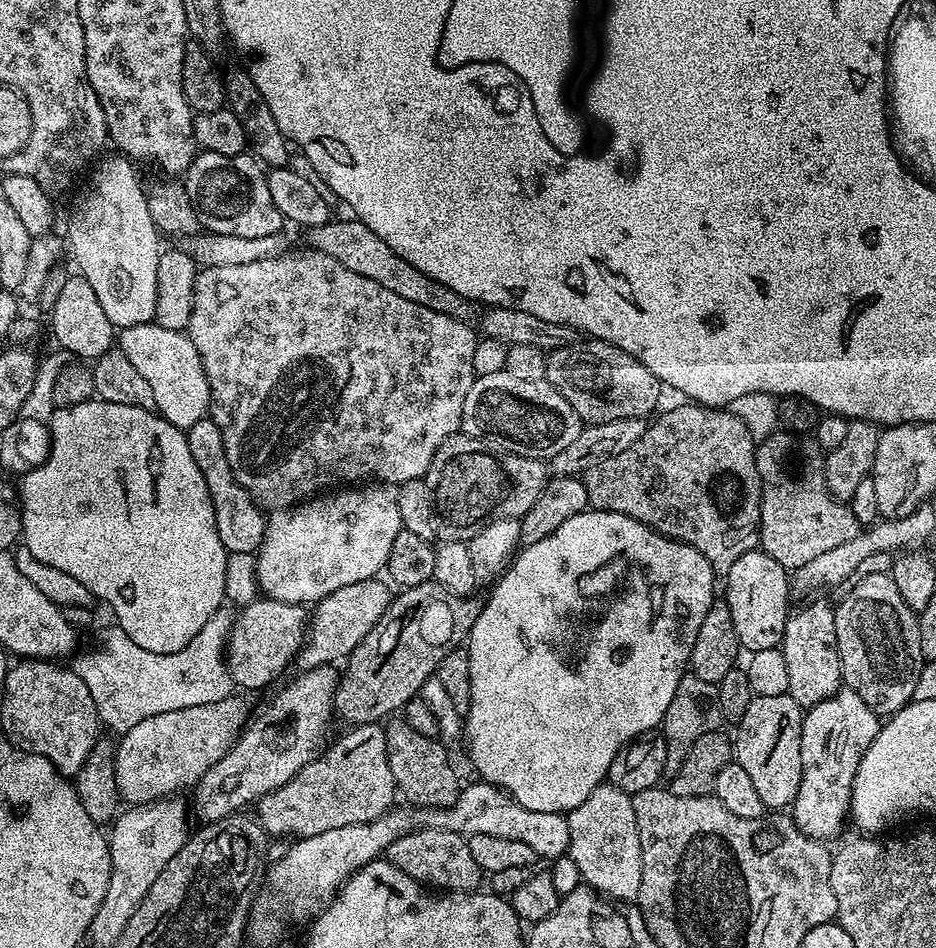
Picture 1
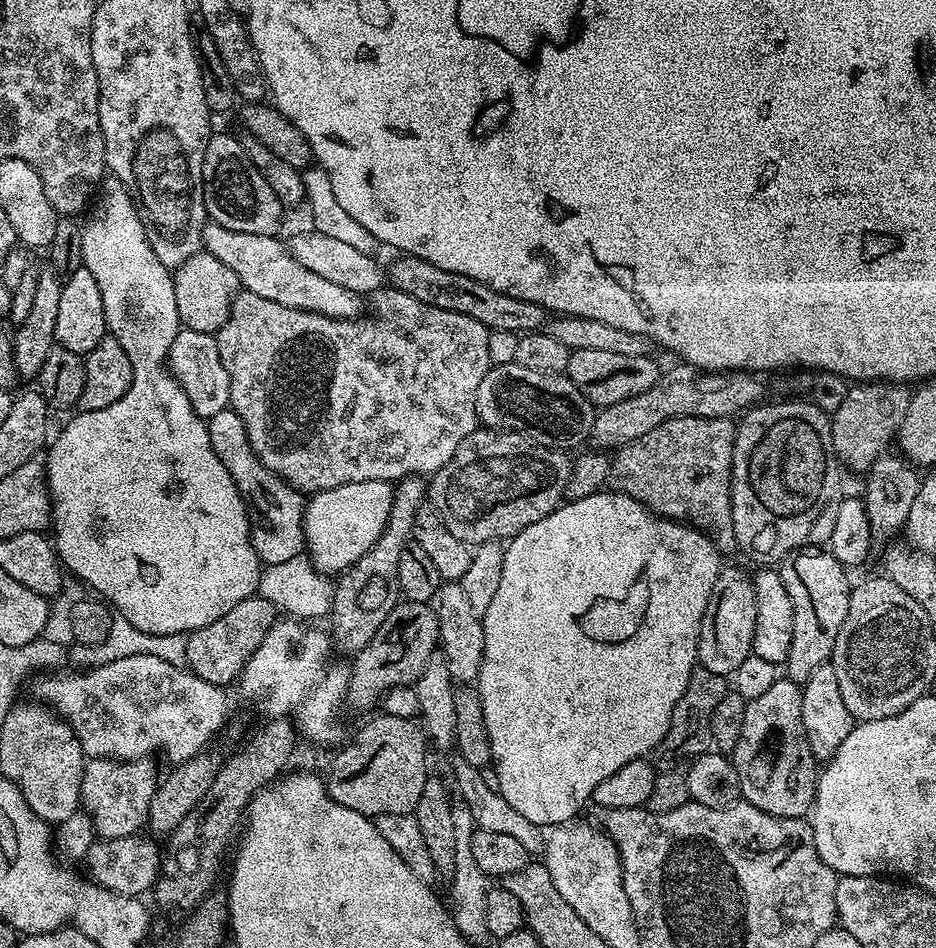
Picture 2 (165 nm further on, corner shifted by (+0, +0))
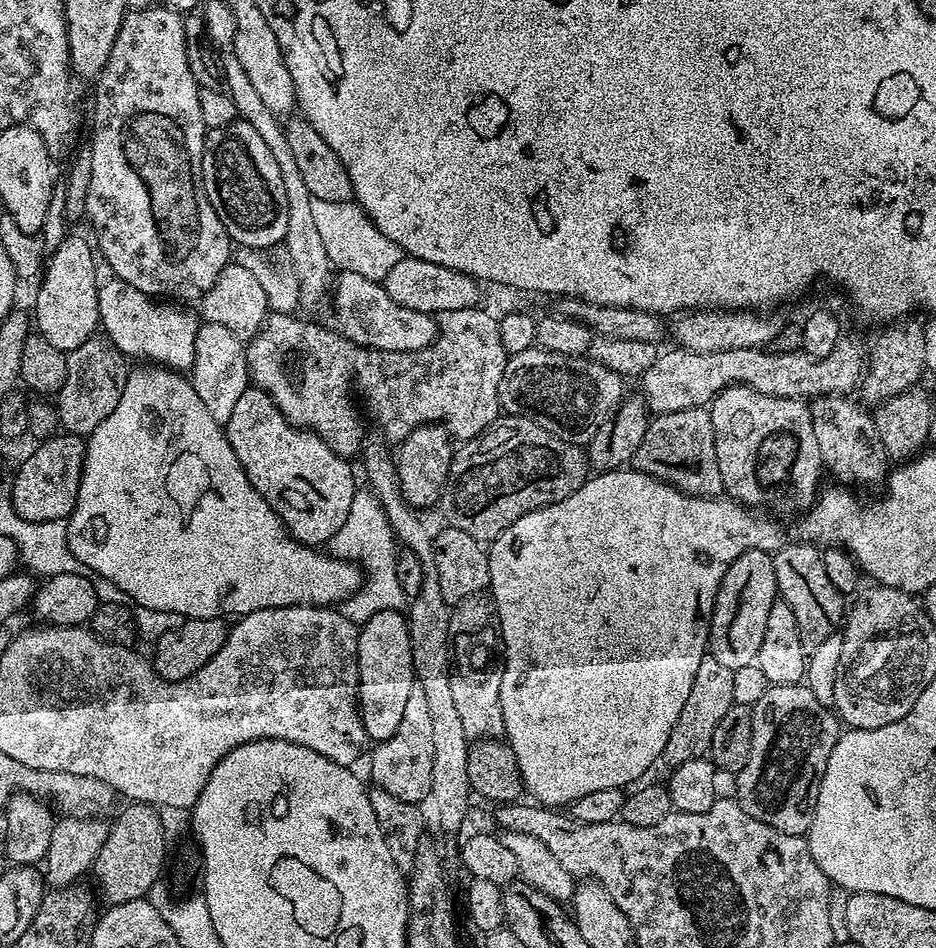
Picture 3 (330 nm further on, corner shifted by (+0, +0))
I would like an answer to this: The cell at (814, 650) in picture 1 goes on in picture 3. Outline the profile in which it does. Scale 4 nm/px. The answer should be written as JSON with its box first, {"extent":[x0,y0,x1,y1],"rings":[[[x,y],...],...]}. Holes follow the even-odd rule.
{"extent":[772,542,846,650],"rings":[[[788,542],[783,548],[776,549],[772,557],[774,578],[779,599],[784,600],[790,610],[794,610],[802,646],[805,650],[811,650],[821,642],[826,642],[826,638],[837,635],[846,616],[846,600],[838,590],[834,590],[834,582],[826,578],[821,549],[812,542],[795,543]]]}

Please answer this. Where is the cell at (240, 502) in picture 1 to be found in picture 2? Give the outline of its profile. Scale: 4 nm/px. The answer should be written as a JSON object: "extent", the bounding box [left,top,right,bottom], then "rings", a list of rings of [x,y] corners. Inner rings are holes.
{"extent":[207,406,305,565],"rings":[[[231,406],[218,410],[218,414],[207,417],[210,446],[214,454],[218,454],[222,466],[230,470],[230,478],[234,478],[234,486],[244,499],[248,508],[248,529],[254,550],[258,554],[261,565],[290,562],[297,559],[305,551],[304,542],[304,506],[305,497],[280,477],[271,472],[254,454],[250,446],[250,438],[246,438],[246,426],[242,426],[242,418]]]}

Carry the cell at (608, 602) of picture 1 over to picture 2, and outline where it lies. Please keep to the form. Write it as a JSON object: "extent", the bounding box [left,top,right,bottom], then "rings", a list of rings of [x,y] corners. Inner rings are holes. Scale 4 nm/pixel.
{"extent":[478,490,722,826],"rings":[[[611,490],[595,492],[590,494],[590,498],[561,503],[546,518],[526,526],[526,530],[507,541],[502,562],[502,582],[498,582],[498,591],[482,614],[484,657],[478,677],[478,691],[486,734],[490,738],[491,767],[496,768],[494,784],[502,798],[506,798],[506,802],[510,802],[518,814],[541,826],[575,821],[581,815],[579,812],[583,810],[584,803],[587,805],[594,790],[598,790],[598,782],[602,782],[602,778],[610,778],[610,774],[622,770],[626,762],[647,757],[659,749],[662,738],[666,738],[666,730],[670,730],[674,706],[678,706],[678,698],[682,698],[692,669],[698,664],[696,651],[700,627],[722,567],[720,559],[722,553],[709,536],[686,524],[666,520],[648,511],[634,498]]]}

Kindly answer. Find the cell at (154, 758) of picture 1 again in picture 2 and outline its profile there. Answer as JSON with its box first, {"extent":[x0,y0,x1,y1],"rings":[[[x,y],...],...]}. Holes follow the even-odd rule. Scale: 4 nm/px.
{"extent":[81,757,158,840],"rings":[[[91,757],[84,766],[81,807],[92,819],[96,835],[101,840],[137,835],[148,821],[150,802],[155,793],[158,775],[151,757],[128,761],[113,761],[109,757]]]}

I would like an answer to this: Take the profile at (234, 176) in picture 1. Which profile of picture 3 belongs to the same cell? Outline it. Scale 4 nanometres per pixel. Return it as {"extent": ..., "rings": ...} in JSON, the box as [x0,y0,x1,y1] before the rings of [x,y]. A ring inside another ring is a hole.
{"extent":[202,118,287,250],"rings":[[[238,118],[221,128],[207,129],[202,178],[214,214],[240,248],[269,250],[283,241],[287,224],[285,183],[269,147],[250,122]]]}

